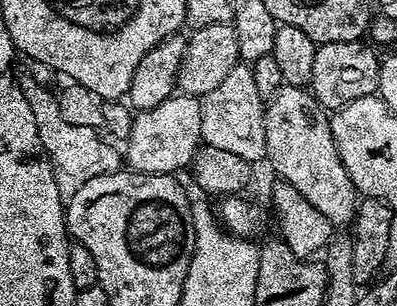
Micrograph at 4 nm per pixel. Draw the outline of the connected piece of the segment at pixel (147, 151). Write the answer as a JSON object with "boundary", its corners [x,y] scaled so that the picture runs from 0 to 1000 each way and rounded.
{"boundary":[[[441,301],[423,327],[393,340],[393,353],[338,373],[332,431],[312,458],[312,529],[353,569],[446,572],[448,556],[466,542],[471,552],[486,533],[489,500],[506,474],[504,330],[491,310]]]}

